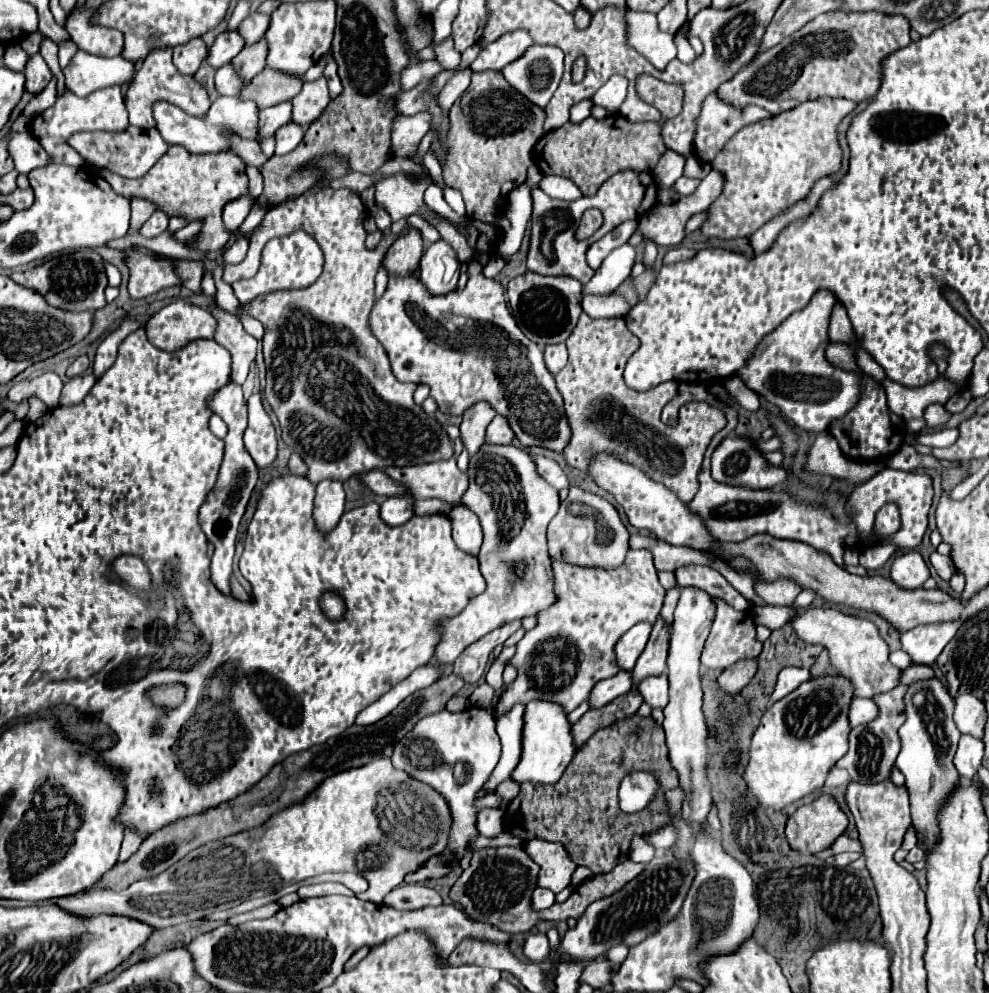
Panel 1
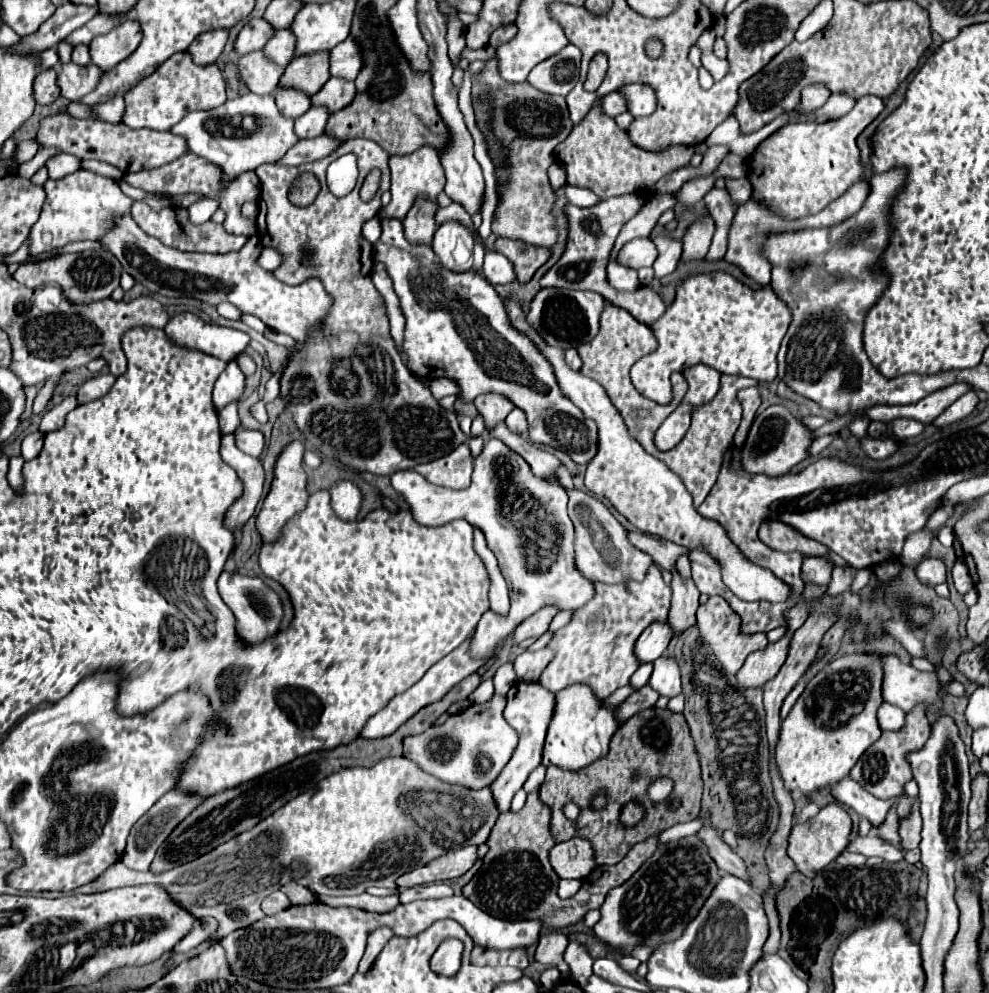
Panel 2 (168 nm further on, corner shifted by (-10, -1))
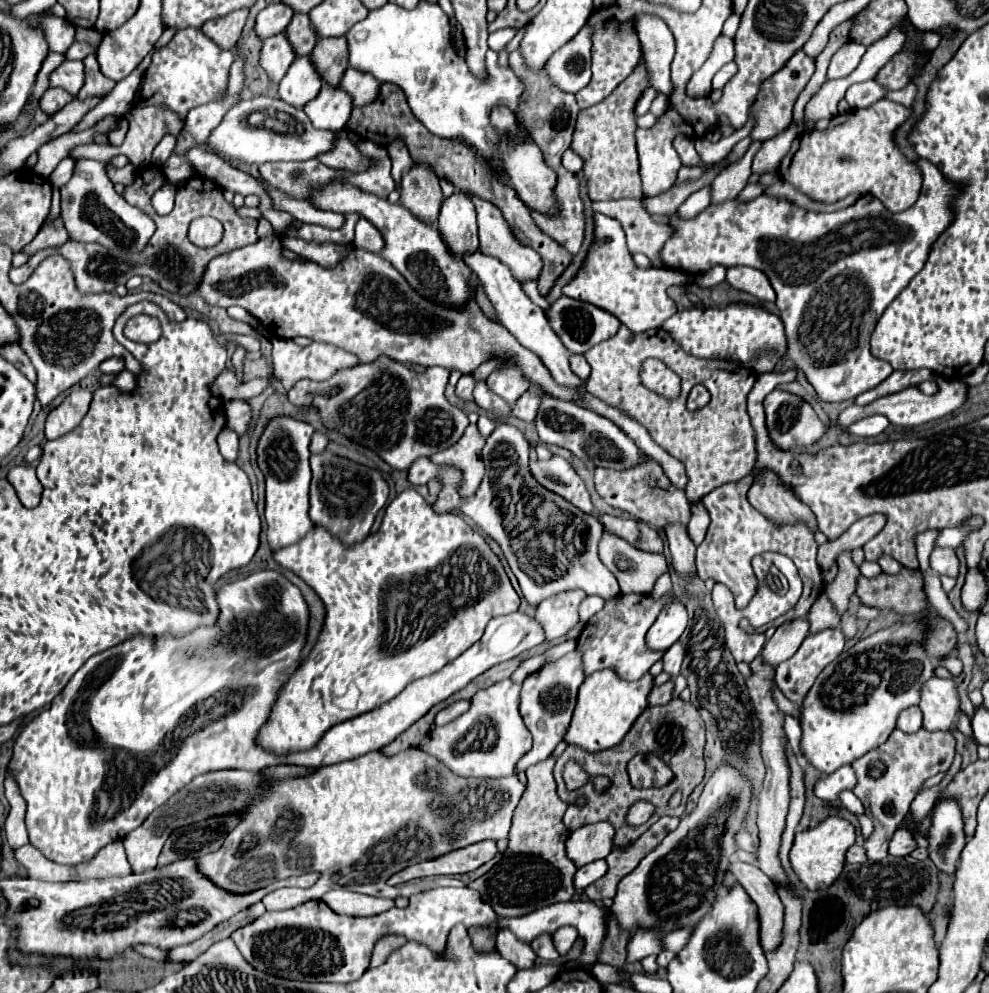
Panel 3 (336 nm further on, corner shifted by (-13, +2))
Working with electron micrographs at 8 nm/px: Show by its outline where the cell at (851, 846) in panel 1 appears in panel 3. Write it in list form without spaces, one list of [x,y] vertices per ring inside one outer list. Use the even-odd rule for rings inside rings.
[[[898,828],[890,840],[890,854],[892,856],[906,856],[914,848],[916,848],[916,842],[914,842],[912,834],[906,832],[906,828]]]

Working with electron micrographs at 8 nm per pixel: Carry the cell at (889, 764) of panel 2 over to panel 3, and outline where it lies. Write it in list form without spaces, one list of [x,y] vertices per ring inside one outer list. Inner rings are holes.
[[[920,728],[914,734],[906,734],[894,730],[888,742],[864,754],[860,760],[852,762],[852,768],[858,776],[858,784],[854,794],[862,800],[866,808],[866,816],[874,822],[874,832],[866,840],[864,848],[869,862],[882,862],[888,856],[888,842],[900,822],[904,820],[910,802],[920,792],[920,786],[926,778],[936,776],[938,772],[946,772],[954,760],[954,736],[950,732],[928,732]]]

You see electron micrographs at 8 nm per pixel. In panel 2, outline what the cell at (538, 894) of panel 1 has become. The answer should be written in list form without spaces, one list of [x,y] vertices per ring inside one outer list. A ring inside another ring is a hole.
[[[561,879],[561,883],[559,883],[559,897],[561,899],[573,897],[581,889],[581,885],[583,885],[581,879]]]

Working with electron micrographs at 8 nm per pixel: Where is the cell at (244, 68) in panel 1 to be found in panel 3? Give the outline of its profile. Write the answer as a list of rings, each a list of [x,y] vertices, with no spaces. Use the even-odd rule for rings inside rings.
[[[294,14],[292,22],[286,28],[286,36],[294,48],[296,56],[308,56],[316,44],[316,34],[310,28],[306,14]]]

